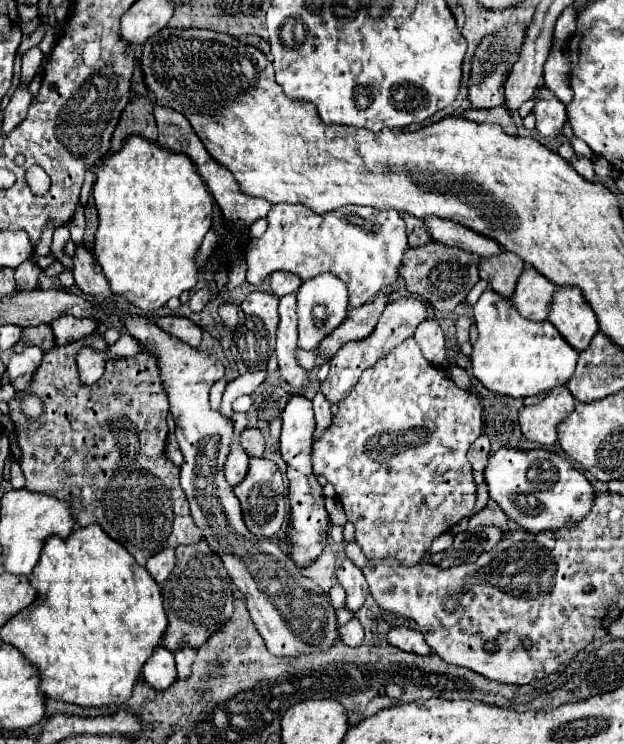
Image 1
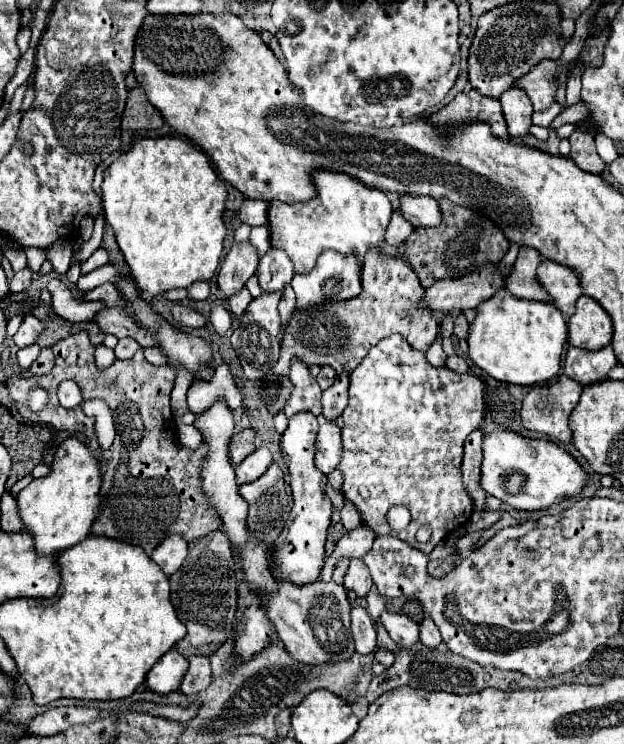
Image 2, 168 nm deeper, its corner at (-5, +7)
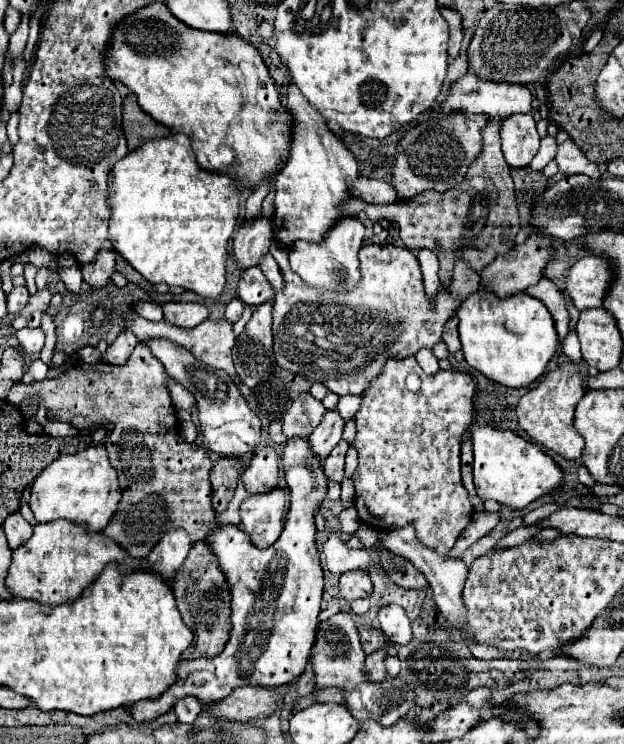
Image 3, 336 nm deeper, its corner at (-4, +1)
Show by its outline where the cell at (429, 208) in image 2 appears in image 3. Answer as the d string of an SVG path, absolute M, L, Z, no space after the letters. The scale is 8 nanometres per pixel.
M361 177L357 179L357 183L353 183L353 197L359 197L367 203L377 203L377 205L389 205L389 203L397 203L397 191L385 183L385 181L375 181L369 177Z

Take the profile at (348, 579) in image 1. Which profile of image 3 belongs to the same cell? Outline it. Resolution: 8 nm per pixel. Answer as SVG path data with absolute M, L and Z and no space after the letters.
M347 571L339 577L339 591L345 601L355 601L361 597L369 597L373 591L373 583L367 571Z

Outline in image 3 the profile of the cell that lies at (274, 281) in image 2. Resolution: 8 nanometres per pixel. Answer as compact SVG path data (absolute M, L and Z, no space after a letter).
M249 267L243 271L235 295L243 299L245 305L257 307L261 303L273 301L273 287L259 267Z

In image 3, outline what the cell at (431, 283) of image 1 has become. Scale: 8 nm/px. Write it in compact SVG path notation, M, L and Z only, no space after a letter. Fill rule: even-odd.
M489 119L483 131L483 149L477 155L477 159L471 163L465 179L461 185L437 193L437 191L425 191L417 195L417 199L407 199L403 203L393 205L369 205L361 199L353 199L349 205L349 211L353 215L367 215L371 221L377 221L377 217L391 217L401 227L401 241L407 249L431 249L441 263L439 275L441 283L451 283L451 271L455 265L455 253L463 255L469 265L475 271L481 271L487 267L497 255L503 255L515 247L515 235L519 231L501 231L501 227L519 227L509 225L509 221L519 221L517 205L515 205L515 189L513 179L509 173L509 167L505 165L503 153L501 153L501 141L499 141L499 127L501 119ZM501 231L501 233L499 233ZM441 233L457 233L461 237L461 245L449 245L449 249L443 249L443 237ZM477 235L481 235L485 241L477 243Z

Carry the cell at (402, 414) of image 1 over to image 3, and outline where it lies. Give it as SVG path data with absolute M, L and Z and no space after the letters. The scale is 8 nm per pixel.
M415 357L403 361L389 359L383 373L369 385L361 409L355 415L357 439L355 449L359 453L359 467L353 473L355 483L355 507L363 523L373 529L391 529L413 525L417 539L435 549L439 555L451 551L459 535L471 523L471 503L467 489L461 483L459 447L461 437L473 421L473 395L475 381L461 371L439 371L437 375L425 375L417 367Z

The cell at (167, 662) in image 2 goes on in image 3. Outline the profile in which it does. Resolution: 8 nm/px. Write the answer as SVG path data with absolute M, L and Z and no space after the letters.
M305 439L287 441L283 471L291 491L291 511L281 537L271 547L255 547L249 535L237 525L221 525L213 535L205 537L233 593L233 629L225 651L213 659L181 661L179 679L159 699L129 705L129 713L135 721L149 723L171 711L177 699L187 695L195 697L201 705L213 705L229 697L237 687L279 687L295 681L305 671L317 635L317 615L321 611L323 593L323 571L315 547L313 515L327 497L327 477Z

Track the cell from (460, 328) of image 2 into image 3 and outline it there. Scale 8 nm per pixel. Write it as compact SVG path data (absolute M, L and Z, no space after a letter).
M453 317L453 319L449 319L447 323L445 323L445 331L443 331L443 341L445 341L445 345L447 345L447 349L449 349L449 353L457 353L459 349L461 349L461 343L459 343L459 333L457 333L457 317Z

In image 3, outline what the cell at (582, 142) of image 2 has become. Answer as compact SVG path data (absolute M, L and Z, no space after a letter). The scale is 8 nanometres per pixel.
M565 139L559 149L557 149L557 155L555 155L555 161L559 165L559 171L563 175L577 175L577 173L583 173L583 175L589 175L593 179L599 179L601 173L599 173L599 167L595 163L591 163L583 151L573 143L573 139Z

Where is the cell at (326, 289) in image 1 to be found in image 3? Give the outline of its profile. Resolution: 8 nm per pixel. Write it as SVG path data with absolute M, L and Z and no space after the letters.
M357 217L343 219L325 235L325 243L305 243L305 241L295 241L293 247L289 249L289 263L297 275L309 285L317 289L353 289L359 281L359 259L357 251L363 245L365 229L363 223Z

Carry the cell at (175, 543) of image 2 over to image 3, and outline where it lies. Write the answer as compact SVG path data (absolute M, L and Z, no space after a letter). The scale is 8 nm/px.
M181 529L167 531L159 539L157 547L153 547L153 551L149 553L153 571L163 575L165 579L173 579L175 573L179 571L179 567L183 565L191 545L193 545L193 541L189 539L189 535L185 535L185 531L181 531Z

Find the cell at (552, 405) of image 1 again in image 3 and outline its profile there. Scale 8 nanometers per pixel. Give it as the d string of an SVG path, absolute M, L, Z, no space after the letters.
M575 363L557 365L555 369L545 371L545 375L541 375L539 383L535 385L535 389L529 389L519 399L517 421L521 429L527 431L527 435L535 443L541 443L545 449L551 449L559 453L561 457L575 461L581 457L583 445L585 445L583 437L573 427L575 407L583 395L585 395L585 387L583 387L583 377L581 377L581 367Z

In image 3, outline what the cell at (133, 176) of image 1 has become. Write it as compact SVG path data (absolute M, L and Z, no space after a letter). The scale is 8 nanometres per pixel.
M187 135L153 139L117 161L111 179L111 207L113 219L109 221L109 239L115 251L149 283L177 285L209 299L215 299L223 291L229 239L239 217L237 183L225 173L213 173L199 167Z

